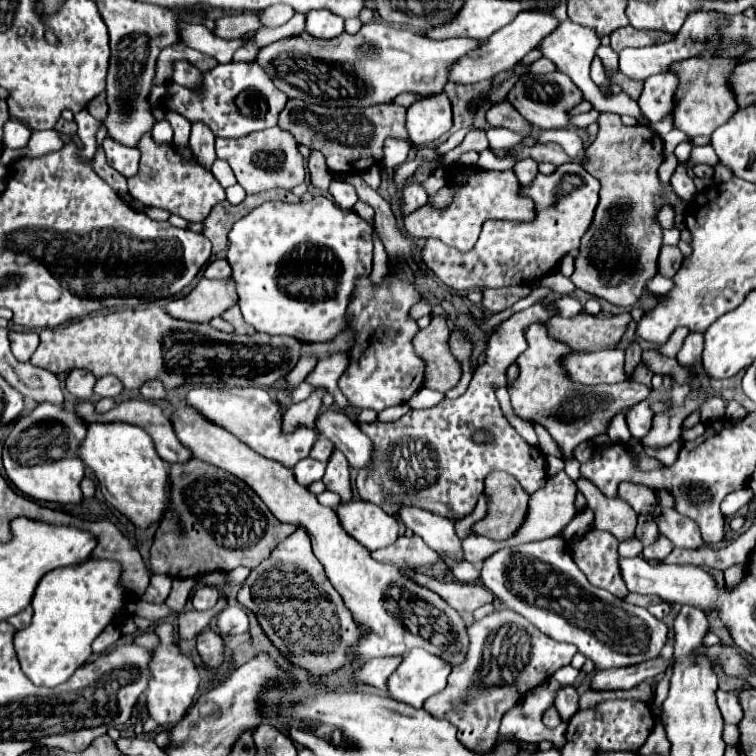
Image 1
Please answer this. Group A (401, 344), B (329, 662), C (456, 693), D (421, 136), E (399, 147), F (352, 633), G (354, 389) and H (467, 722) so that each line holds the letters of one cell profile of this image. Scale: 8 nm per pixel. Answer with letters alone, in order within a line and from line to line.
A G
B F
C H
D
E

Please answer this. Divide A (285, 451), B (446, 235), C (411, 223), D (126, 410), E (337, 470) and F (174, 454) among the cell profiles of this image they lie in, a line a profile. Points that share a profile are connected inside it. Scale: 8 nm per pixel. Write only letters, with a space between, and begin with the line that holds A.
A
B C
D F
E

